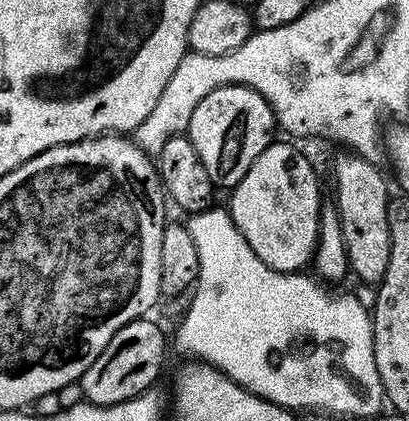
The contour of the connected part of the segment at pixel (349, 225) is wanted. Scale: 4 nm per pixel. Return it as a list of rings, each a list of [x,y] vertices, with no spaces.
[[[346,154],[350,156],[338,156],[334,160],[334,180],[338,183],[338,193],[332,197],[333,203],[338,209],[338,216],[340,218],[340,226],[342,227],[342,233],[344,234],[344,242],[346,243],[346,259],[348,261],[348,268],[351,273],[354,272],[363,280],[366,284],[371,286],[377,286],[382,283],[382,279],[386,276],[388,270],[388,262],[390,261],[390,231],[388,230],[388,206],[392,199],[392,193],[386,189],[386,180],[382,177],[382,172],[378,169],[379,165],[375,161],[367,160],[364,156],[357,154]]]

